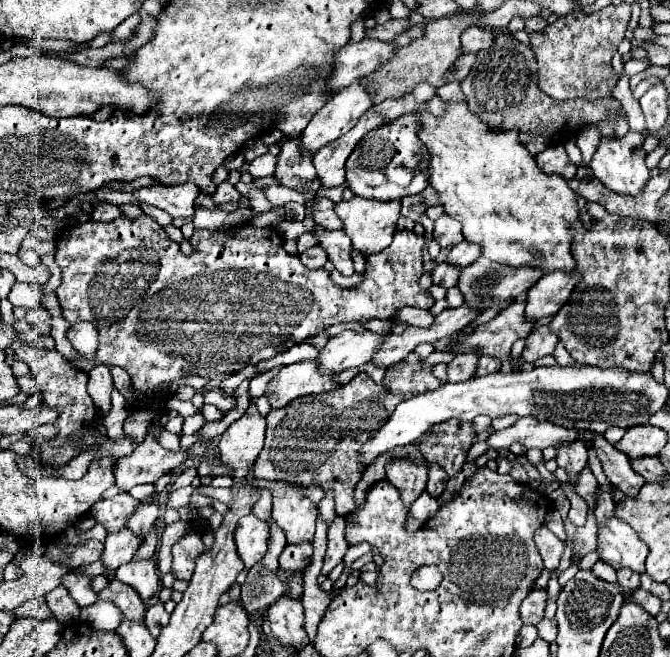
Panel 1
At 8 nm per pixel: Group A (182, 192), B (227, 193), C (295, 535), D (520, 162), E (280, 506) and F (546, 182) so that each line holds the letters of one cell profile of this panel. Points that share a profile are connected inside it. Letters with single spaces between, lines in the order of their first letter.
A
B
C E
D F

